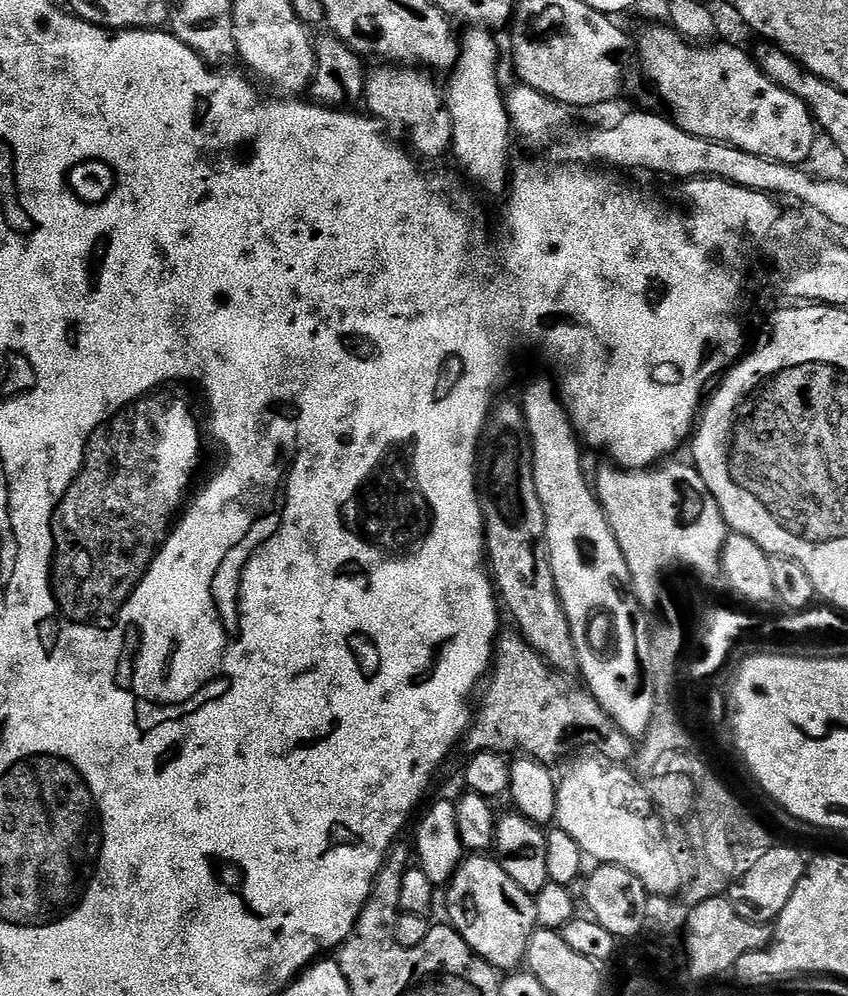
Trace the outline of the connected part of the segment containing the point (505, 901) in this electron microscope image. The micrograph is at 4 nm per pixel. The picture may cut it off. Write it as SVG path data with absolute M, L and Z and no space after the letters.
M472 854L461 863L448 890L448 916L452 919L451 927L485 962L497 970L516 970L525 963L532 936L538 931L536 901L529 892L522 890L522 886L518 886L518 882L514 882L514 878L510 878L510 874L506 874L499 859L491 860L490 857L488 854Z

